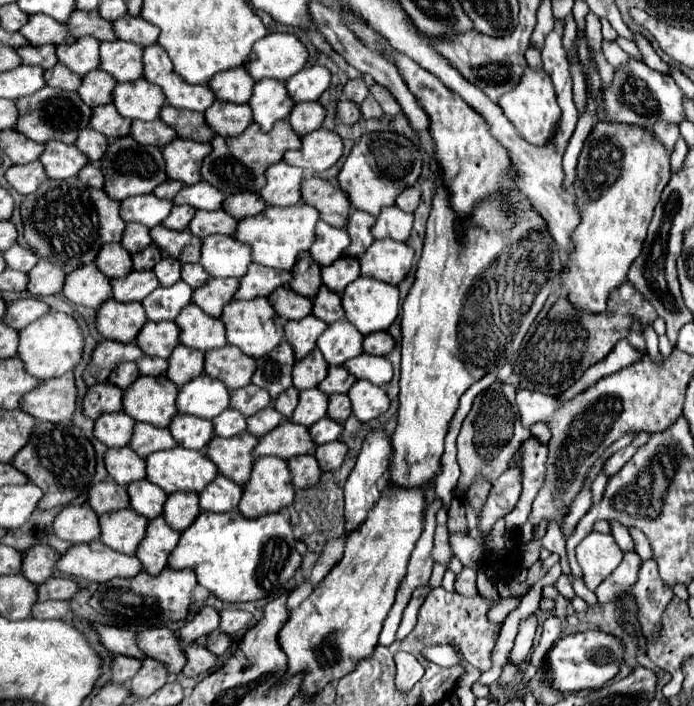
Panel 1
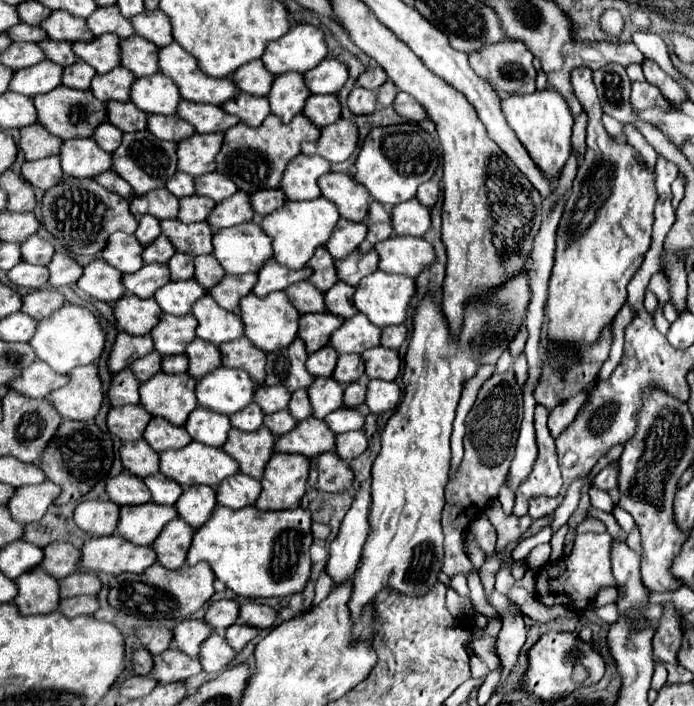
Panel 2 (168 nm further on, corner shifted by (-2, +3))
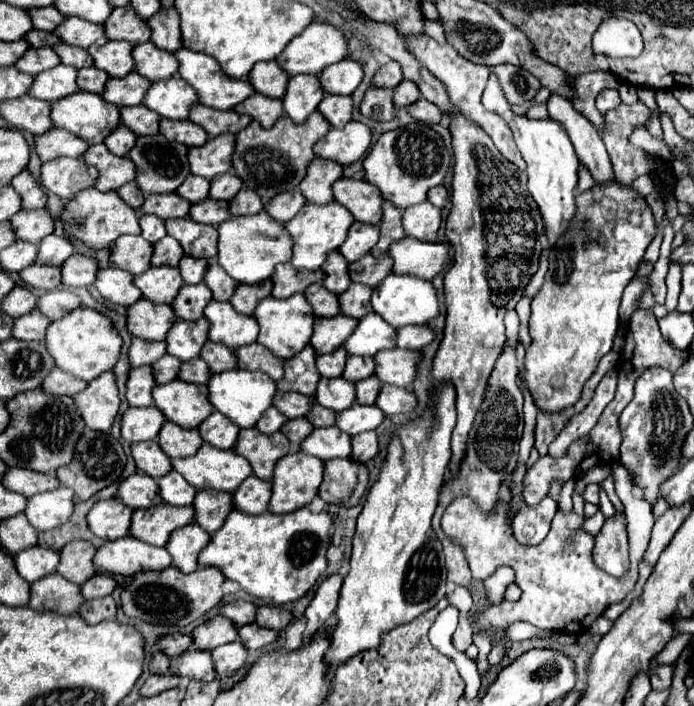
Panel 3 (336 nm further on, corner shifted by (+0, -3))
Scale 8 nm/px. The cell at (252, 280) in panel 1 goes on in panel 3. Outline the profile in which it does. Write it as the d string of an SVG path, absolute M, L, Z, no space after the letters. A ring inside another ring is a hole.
M279 264L279 266L275 266L275 274L271 276L271 282L273 282L271 296L289 298L295 292L303 292L309 284L323 280L323 276L325 274L321 270L305 272L305 270L295 270L289 264Z

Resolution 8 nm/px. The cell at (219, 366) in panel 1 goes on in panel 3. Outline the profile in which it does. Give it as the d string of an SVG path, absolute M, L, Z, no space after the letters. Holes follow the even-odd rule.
M253 342L247 346L241 346L239 350L233 350L237 356L237 368L243 370L261 370L275 382L283 378L283 366L277 356L273 356L265 346Z

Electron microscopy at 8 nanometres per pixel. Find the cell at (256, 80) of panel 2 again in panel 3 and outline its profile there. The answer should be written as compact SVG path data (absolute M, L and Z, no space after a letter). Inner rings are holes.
M271 60L271 62L257 62L247 80L259 94L269 98L281 98L285 94L289 76L277 66L275 60Z

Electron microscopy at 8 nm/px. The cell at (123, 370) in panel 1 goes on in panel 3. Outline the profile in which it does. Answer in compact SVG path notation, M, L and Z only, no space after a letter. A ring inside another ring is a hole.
M169 354L159 358L159 362L153 364L153 368L155 368L155 382L157 384L171 382L175 378L177 370L179 370L179 364L181 364L181 360L177 360L175 356L169 356Z

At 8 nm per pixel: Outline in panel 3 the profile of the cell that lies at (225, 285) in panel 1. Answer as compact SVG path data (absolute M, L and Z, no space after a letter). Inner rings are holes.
M271 280L257 282L255 286L237 284L235 294L231 296L229 302L231 302L231 306L235 306L235 310L239 310L239 314L253 314L259 300L267 298L269 294L271 294Z

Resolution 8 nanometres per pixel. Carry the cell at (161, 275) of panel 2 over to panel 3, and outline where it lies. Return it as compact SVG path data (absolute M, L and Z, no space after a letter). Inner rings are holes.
M171 266L149 268L145 274L135 276L133 282L143 292L143 298L155 304L169 304L175 298L177 290L183 286L179 270Z

